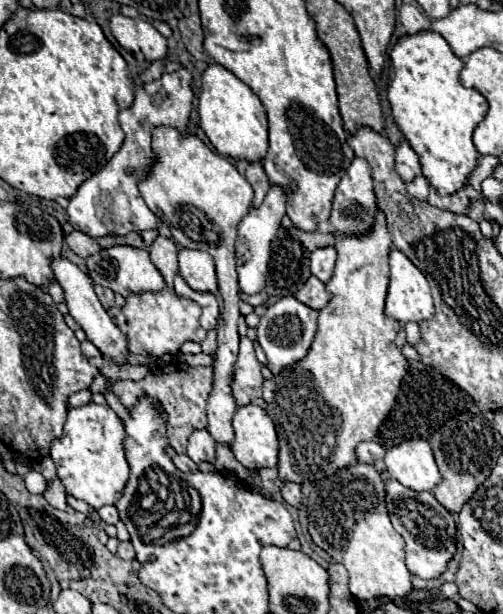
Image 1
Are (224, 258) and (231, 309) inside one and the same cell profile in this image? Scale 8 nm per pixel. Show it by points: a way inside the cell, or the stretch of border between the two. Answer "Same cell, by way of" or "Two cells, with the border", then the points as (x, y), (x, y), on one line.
Same cell, by way of (231, 284)

